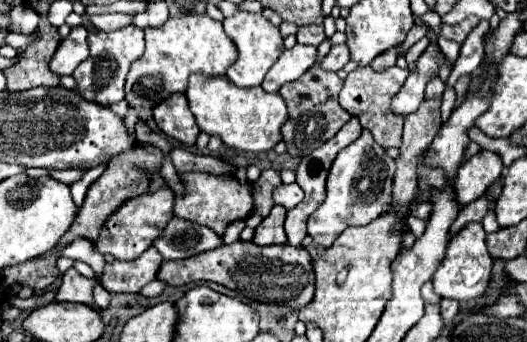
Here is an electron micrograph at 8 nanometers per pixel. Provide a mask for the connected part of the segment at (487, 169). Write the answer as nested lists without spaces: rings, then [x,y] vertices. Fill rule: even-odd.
[[[481,150],[479,154],[471,156],[467,162],[461,164],[453,190],[455,190],[455,200],[459,200],[459,206],[465,206],[473,202],[475,198],[481,198],[485,190],[501,176],[503,172],[503,162],[497,154]]]

